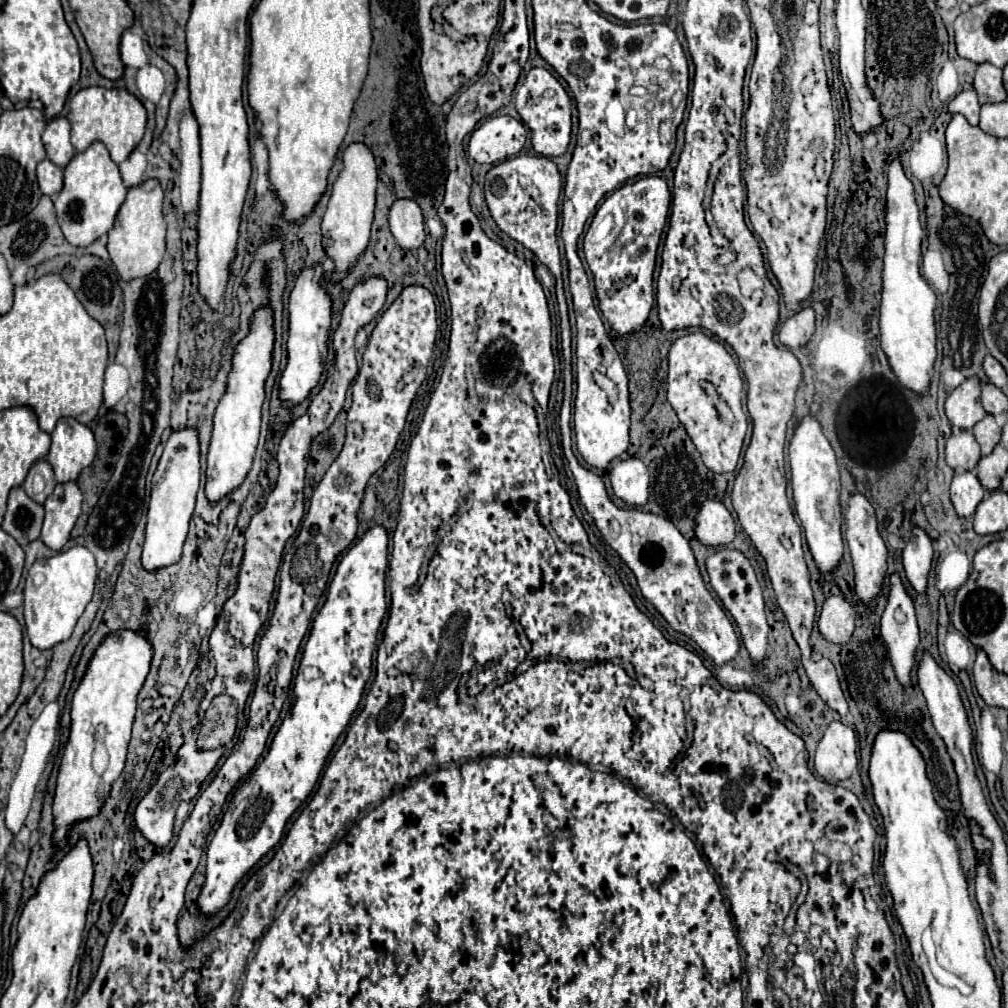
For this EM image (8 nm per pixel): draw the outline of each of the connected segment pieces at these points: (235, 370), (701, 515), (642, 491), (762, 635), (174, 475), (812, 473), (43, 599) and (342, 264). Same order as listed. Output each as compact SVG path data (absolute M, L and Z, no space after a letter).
M269 304L253 310L249 320L249 334L235 346L231 360L231 372L227 376L227 390L219 400L213 416L213 436L207 454L207 484L205 494L211 502L221 500L225 494L235 490L251 470L251 460L255 456L259 426L261 426L261 406L265 400L265 380L273 364L273 308Z
M705 500L695 516L695 536L709 548L725 546L735 538L731 512L719 500Z
M627 458L611 470L615 496L631 506L643 506L649 498L649 472L637 458Z
M717 550L707 558L707 572L713 590L721 598L723 606L735 618L739 632L743 636L745 648L749 650L753 660L763 660L767 652L767 626L763 618L763 602L761 602L761 586L757 586L757 574L749 560L735 550Z
M197 428L173 430L151 480L151 502L147 512L147 532L143 544L143 566L147 570L173 564L181 558L181 546L187 536L189 520L195 508L195 496L201 484L199 478L201 478L201 460L199 460Z
M809 414L795 426L789 444L789 464L791 464L791 488L801 526L805 528L809 550L819 566L819 570L833 570L843 554L841 540L841 506L839 506L839 466L835 452L825 438L821 424Z
M75 546L51 558L37 560L31 566L23 594L25 594L25 628L35 648L49 650L73 634L79 616L85 612L85 606L93 596L95 578L97 578L95 558L83 546Z
M353 142L343 152L343 170L333 184L333 192L323 216L323 246L327 254L335 260L335 274L331 280L339 282L347 268L355 264L357 256L369 244L369 230L373 222L375 208L375 188L377 188L377 164L373 152L363 142Z

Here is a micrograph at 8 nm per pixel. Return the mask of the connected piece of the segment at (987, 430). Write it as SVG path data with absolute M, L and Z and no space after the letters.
M987 414L981 422L975 424L973 434L981 446L983 456L989 456L989 452L993 452L993 448L1001 442L1001 426L995 422L991 414Z

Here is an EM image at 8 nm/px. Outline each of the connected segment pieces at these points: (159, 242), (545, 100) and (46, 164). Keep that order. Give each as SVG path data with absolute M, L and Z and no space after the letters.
M147 180L141 186L129 188L127 200L119 208L115 228L109 232L107 250L123 280L135 280L155 272L165 254L165 222L163 222L163 190L157 180Z
M531 68L525 82L517 88L515 106L521 120L531 128L531 144L537 142L537 150L543 156L561 156L571 142L571 100L559 80L545 68Z
M43 160L37 166L37 180L39 180L39 188L45 196L59 194L61 184L63 184L63 168L55 166L51 160Z

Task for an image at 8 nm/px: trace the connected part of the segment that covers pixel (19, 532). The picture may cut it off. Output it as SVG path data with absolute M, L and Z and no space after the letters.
M13 488L1 528L9 532L23 548L39 538L43 524L43 506L31 500L23 488Z

